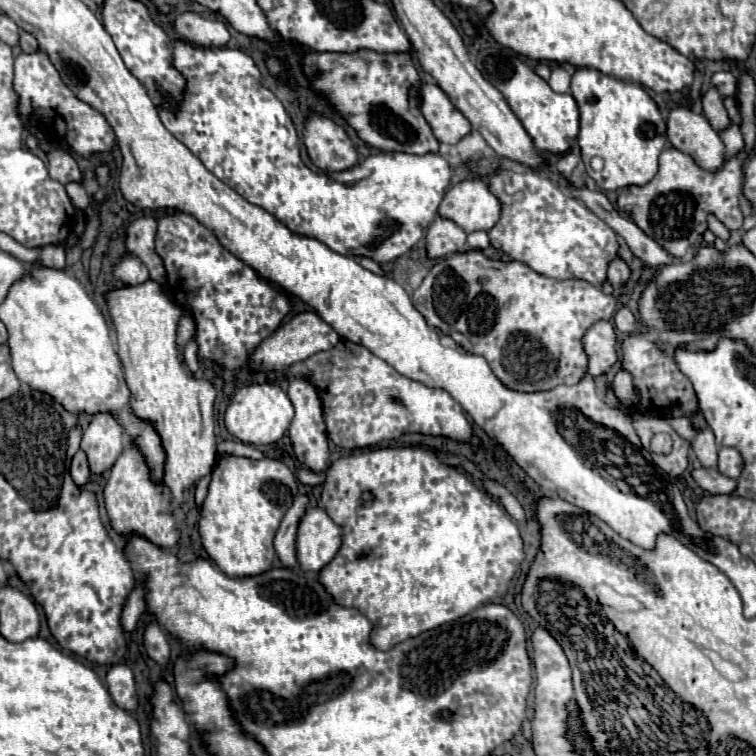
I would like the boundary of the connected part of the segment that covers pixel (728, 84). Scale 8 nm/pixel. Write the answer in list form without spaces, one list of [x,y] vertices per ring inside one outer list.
[[[716,72],[716,74],[712,76],[712,84],[718,88],[720,94],[722,94],[722,90],[724,90],[722,98],[734,96],[734,94],[736,94],[736,86],[738,86],[736,78],[732,76],[732,72]]]

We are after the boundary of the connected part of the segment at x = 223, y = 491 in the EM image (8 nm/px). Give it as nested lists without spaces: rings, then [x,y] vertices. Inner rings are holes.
[[[220,456],[216,460],[208,496],[200,510],[200,536],[204,550],[230,578],[246,578],[272,568],[276,558],[274,534],[296,492],[296,476],[282,460]]]

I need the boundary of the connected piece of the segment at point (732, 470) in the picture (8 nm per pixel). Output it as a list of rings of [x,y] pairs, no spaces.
[[[720,448],[718,470],[728,478],[738,478],[744,470],[744,460],[736,448]]]

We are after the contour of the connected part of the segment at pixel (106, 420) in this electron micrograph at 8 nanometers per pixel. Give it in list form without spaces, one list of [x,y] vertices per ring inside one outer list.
[[[96,414],[92,418],[84,432],[82,450],[88,456],[92,474],[104,474],[114,466],[124,450],[124,432],[112,414]]]

